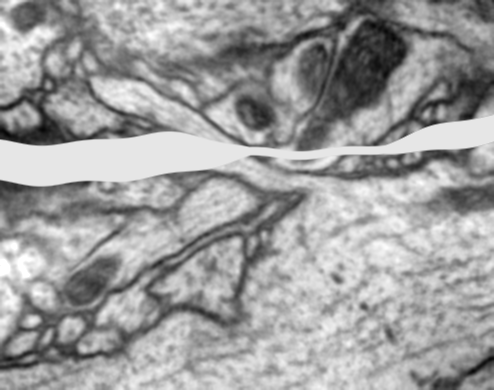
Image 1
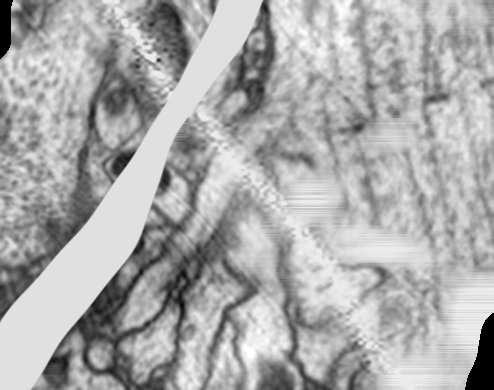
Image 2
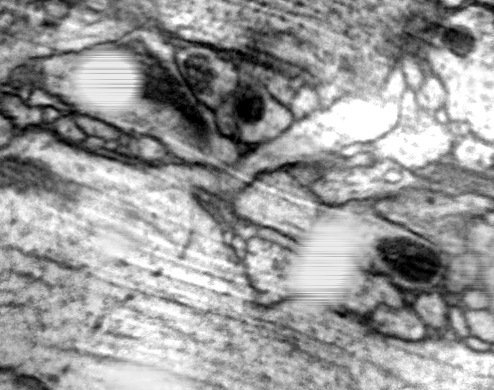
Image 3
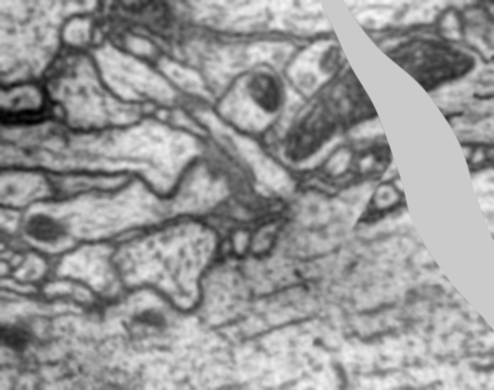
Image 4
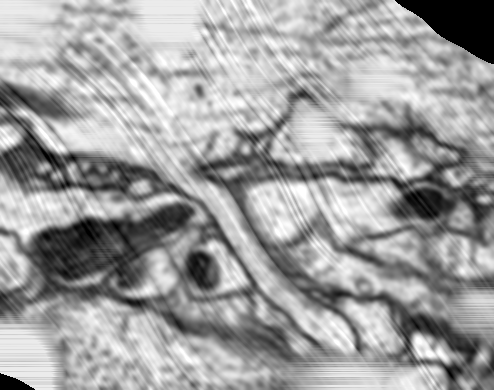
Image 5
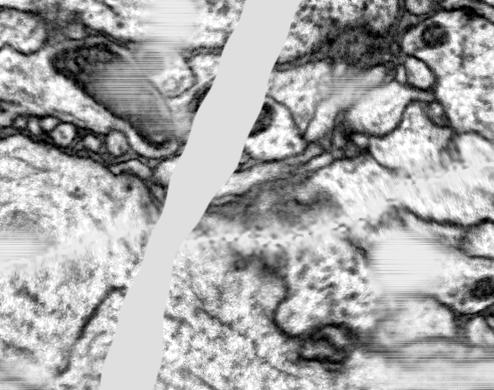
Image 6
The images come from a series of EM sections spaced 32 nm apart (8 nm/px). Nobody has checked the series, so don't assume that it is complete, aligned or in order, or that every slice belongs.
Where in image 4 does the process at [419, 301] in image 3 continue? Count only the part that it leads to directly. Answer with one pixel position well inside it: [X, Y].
[35, 267]

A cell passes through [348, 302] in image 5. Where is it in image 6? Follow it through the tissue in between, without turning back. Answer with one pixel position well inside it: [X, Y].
[417, 146]

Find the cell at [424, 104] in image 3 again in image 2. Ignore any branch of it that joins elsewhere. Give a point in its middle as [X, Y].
[101, 355]

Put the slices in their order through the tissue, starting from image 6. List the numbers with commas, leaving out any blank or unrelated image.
6, 4, 2, 5, 1, 3

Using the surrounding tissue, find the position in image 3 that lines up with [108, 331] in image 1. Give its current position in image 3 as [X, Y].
[385, 314]

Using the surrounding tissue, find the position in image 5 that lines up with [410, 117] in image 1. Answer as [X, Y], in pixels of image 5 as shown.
[70, 183]

